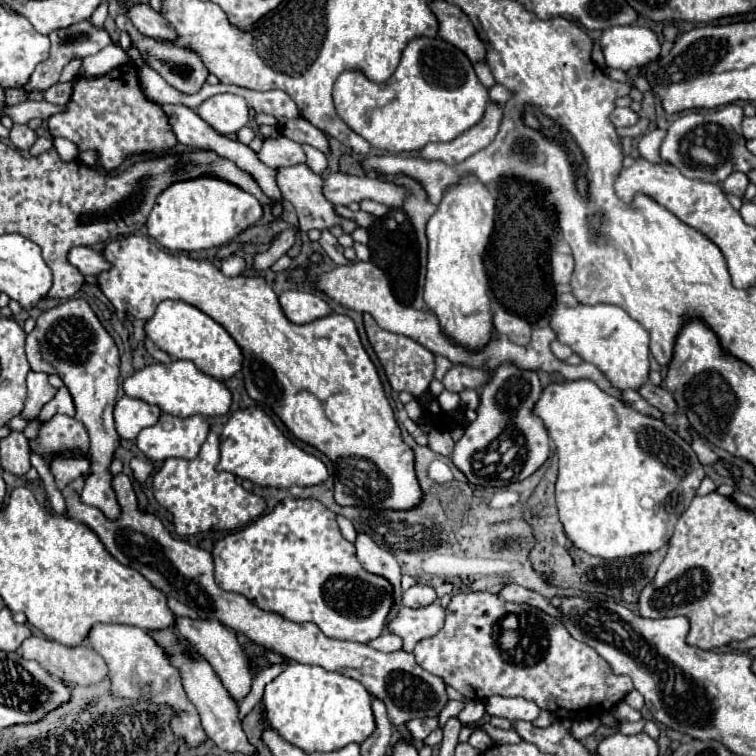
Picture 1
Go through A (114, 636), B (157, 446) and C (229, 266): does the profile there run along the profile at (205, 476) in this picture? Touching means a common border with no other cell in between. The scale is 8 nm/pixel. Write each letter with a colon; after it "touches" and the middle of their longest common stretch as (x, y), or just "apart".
A: apart
B: touches (196, 455)
C: apart

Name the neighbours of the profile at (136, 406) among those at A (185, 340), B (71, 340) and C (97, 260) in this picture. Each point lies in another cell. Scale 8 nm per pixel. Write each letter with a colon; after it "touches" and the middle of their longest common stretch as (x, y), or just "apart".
A: apart
B: touches (114, 421)
C: apart

